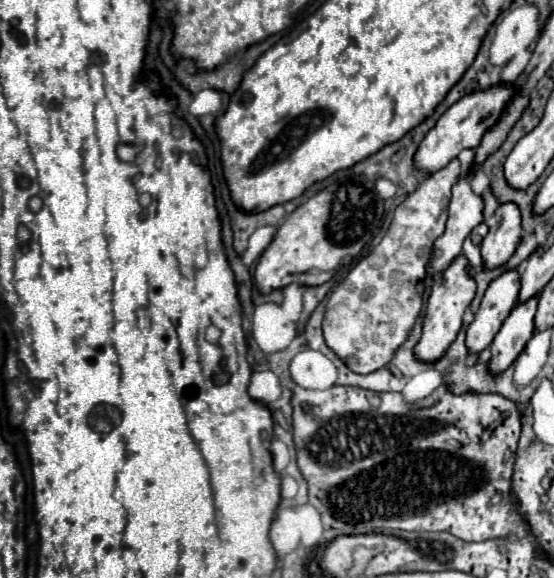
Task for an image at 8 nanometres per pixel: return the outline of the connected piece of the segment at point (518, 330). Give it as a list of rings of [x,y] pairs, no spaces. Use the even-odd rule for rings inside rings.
[[[530,298],[524,304],[518,304],[510,316],[504,320],[500,332],[490,344],[490,364],[492,374],[500,374],[512,366],[518,354],[524,350],[526,342],[534,334],[534,314],[538,298]]]

